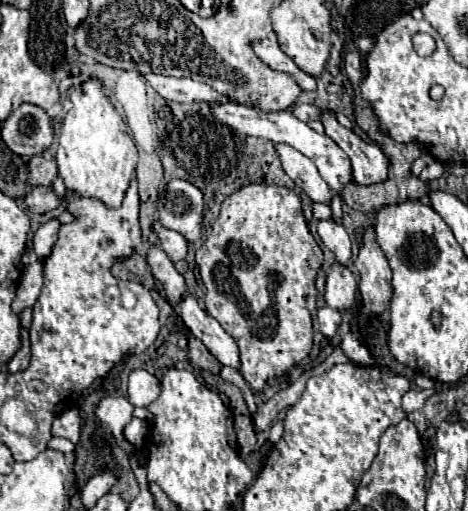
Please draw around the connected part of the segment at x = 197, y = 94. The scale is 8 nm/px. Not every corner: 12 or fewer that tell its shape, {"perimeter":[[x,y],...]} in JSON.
{"perimeter":[[145,75],[147,83],[167,101],[219,101],[209,85],[193,79]]}

